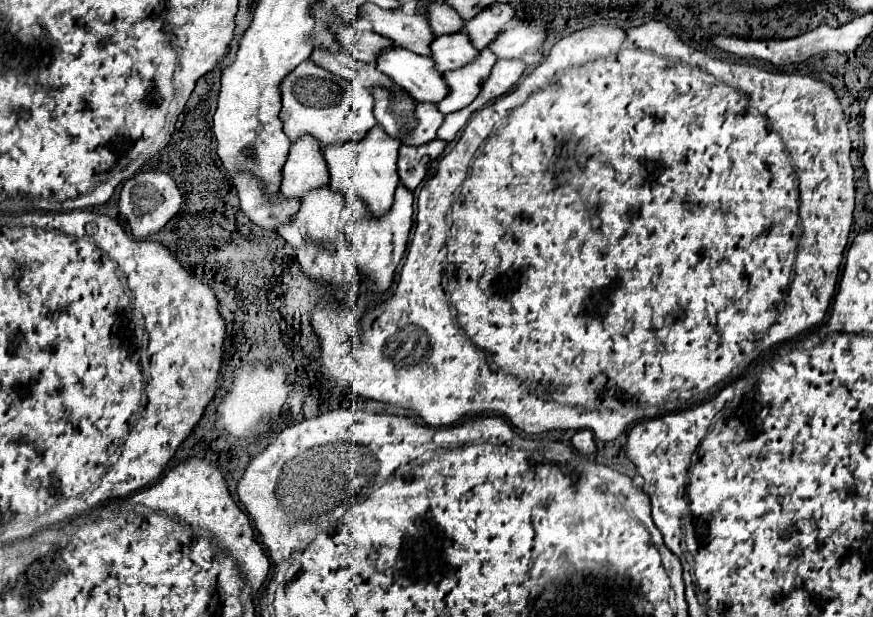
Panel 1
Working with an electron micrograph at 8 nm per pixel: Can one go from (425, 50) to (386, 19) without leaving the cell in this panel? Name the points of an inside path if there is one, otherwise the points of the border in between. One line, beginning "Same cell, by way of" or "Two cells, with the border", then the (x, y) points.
Same cell, by way of (405, 35)

